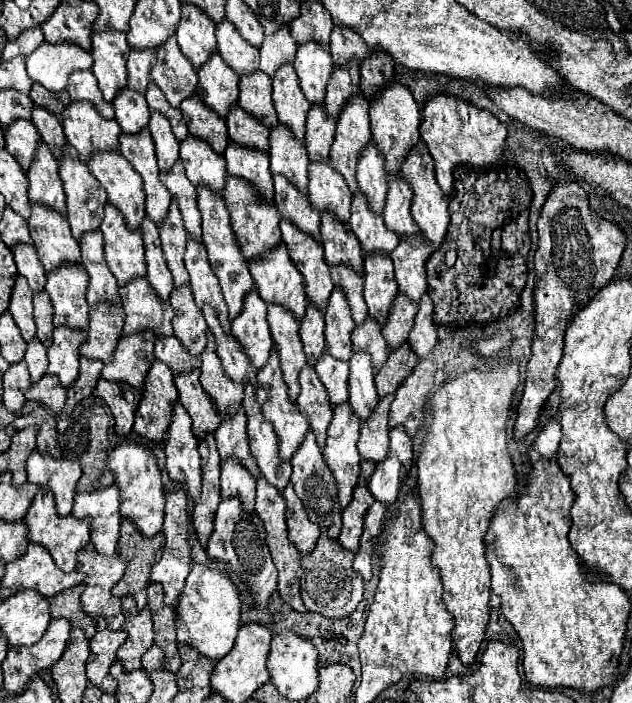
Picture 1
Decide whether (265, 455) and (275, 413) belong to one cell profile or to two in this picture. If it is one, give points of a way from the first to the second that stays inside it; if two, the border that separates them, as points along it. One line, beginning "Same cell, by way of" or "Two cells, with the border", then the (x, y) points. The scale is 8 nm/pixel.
Two cells, with the border (256, 388), (256, 399), (260, 404), (262, 415), (272, 424), (274, 433), (278, 437), (280, 457), (286, 461), (290, 460)

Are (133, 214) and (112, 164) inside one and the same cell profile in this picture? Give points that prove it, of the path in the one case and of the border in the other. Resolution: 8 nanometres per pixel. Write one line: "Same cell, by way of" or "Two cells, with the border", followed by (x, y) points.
Same cell, by way of (119, 183)

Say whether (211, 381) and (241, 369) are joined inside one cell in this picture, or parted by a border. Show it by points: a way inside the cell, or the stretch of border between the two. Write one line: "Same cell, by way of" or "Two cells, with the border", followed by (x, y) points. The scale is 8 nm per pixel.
Two cells, with the border (209, 332), (214, 336), (216, 353), (221, 359), (222, 371), (225, 372), (225, 376), (230, 381), (244, 386)

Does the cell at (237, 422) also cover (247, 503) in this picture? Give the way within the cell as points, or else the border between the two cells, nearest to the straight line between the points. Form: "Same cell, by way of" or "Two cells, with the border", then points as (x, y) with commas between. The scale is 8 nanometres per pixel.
Two cells, with the border (222, 461), (232, 457), (239, 459), (240, 463), (242, 463), (242, 465), (250, 472), (250, 475), (253, 475), (253, 478), (257, 480)

